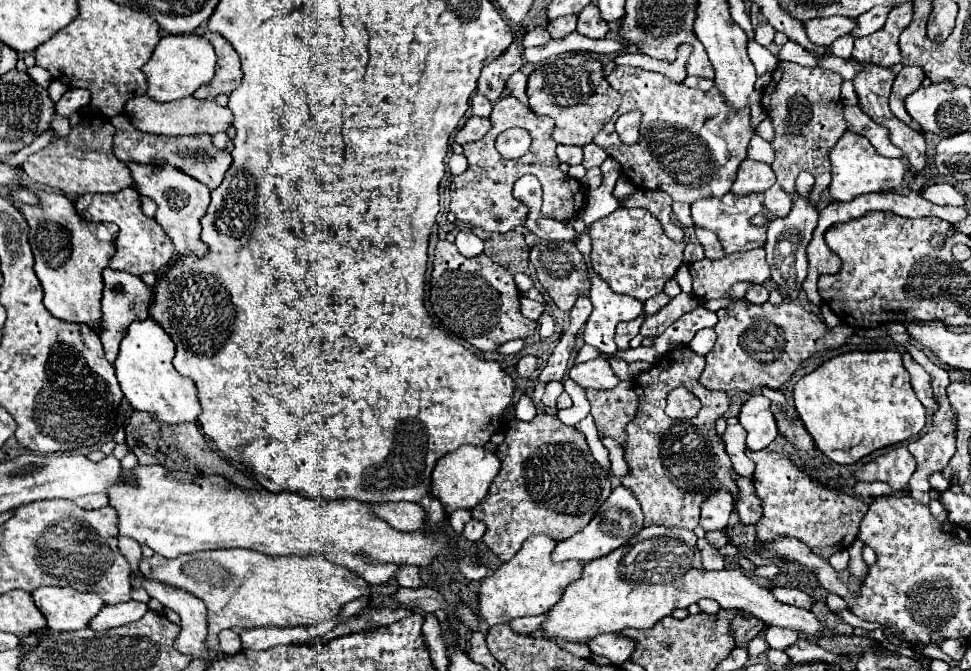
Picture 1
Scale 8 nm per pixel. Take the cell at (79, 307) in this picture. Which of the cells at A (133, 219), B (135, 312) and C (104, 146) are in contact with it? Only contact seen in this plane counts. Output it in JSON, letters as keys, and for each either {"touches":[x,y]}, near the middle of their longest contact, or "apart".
{"A":{"touches":[84,218]},"B":{"touches":[101,298]},"C":{"touches":[53,189]}}

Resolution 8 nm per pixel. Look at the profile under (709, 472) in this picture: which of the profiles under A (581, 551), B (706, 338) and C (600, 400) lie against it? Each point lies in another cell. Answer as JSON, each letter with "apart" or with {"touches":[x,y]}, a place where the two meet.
{"A":{"touches":[636,500]},"B":{"touches":[695,351]},"C":{"touches":[636,410]}}

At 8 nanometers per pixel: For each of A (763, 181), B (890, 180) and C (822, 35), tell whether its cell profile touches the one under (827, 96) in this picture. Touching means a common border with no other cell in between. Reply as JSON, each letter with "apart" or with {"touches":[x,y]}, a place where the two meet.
{"A":{"touches":[774,173]},"B":{"touches":[830,161]},"C":"apart"}

